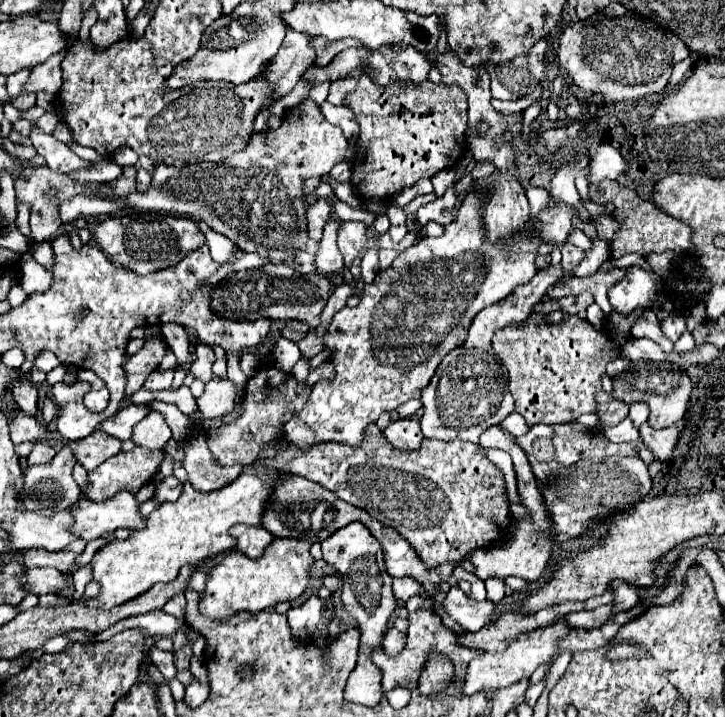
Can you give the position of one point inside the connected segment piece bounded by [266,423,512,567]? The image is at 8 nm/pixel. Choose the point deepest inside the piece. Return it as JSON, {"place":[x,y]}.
{"place":[446,499]}

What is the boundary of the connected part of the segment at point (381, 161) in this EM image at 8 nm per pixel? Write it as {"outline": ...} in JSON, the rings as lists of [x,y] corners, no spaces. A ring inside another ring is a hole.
{"outline":[[[364,73],[352,93],[346,95],[344,105],[354,111],[360,125],[358,137],[358,159],[352,169],[352,185],[360,197],[372,197],[390,201],[404,187],[412,187],[422,177],[434,177],[438,171],[450,167],[462,153],[462,143],[467,143],[468,99],[466,93],[454,83],[388,83],[378,85]]]}

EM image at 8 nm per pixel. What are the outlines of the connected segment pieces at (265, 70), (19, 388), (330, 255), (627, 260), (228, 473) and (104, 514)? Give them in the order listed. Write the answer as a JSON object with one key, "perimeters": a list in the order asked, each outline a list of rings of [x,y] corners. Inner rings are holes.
{"perimeters":[[[[288,29],[280,51],[274,55],[274,59],[270,59],[270,63],[266,63],[266,67],[262,67],[262,75],[258,75],[258,79],[274,83],[274,99],[270,99],[262,111],[266,111],[280,97],[288,95],[304,75],[306,67],[310,67],[310,63],[314,63],[310,37],[296,35],[296,31]]],[[[20,375],[20,379],[10,387],[10,393],[14,395],[18,407],[26,415],[30,415],[30,417],[36,415],[36,411],[38,411],[38,389],[28,381],[28,377]]],[[[330,217],[330,221],[324,227],[324,237],[320,239],[320,249],[314,259],[316,269],[322,273],[340,273],[344,269],[344,259],[336,247],[338,225],[340,225],[340,221]]],[[[636,253],[624,255],[619,259],[610,258],[609,261],[616,268],[628,268],[633,265],[638,265],[646,271],[651,271],[650,266],[646,262],[646,260],[641,255],[638,255]]],[[[198,433],[188,447],[184,449],[184,469],[188,473],[188,481],[194,489],[202,493],[210,493],[216,489],[226,487],[238,475],[242,473],[242,467],[222,467],[220,463],[214,461],[210,451],[206,449],[206,439],[202,433]]],[[[122,491],[114,495],[114,499],[106,501],[90,501],[82,499],[74,505],[74,523],[70,531],[84,541],[96,539],[106,531],[116,531],[120,527],[126,529],[142,529],[146,519],[138,513],[138,501],[134,493]]]]}

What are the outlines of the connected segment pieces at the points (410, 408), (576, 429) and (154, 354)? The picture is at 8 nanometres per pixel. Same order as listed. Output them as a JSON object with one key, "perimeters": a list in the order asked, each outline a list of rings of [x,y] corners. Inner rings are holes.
{"perimeters":[[[[412,399],[402,407],[398,407],[398,411],[396,411],[396,415],[394,415],[394,419],[410,419],[415,416],[416,411],[422,407],[422,403],[420,399]]],[[[580,423],[553,424],[550,426],[548,424],[534,425],[534,427],[530,428],[528,435],[524,435],[524,437],[518,439],[518,444],[527,453],[530,463],[532,463],[532,469],[534,469],[534,475],[536,475],[540,481],[548,481],[550,473],[558,471],[560,467],[570,467],[570,465],[574,465],[574,463],[580,461],[580,459],[592,459],[592,457],[612,457],[612,455],[618,455],[618,457],[638,457],[638,459],[642,459],[644,463],[652,463],[652,455],[650,455],[650,451],[646,449],[646,445],[644,445],[642,441],[612,443],[612,441],[608,441],[602,433],[596,433],[596,429],[592,431],[592,429],[588,429],[588,427],[580,425]],[[537,437],[550,437],[550,439],[552,439],[552,443],[554,443],[554,459],[552,459],[552,461],[540,463],[540,461],[536,461],[536,459],[532,457],[532,443],[536,441]]],[[[152,337],[146,341],[146,345],[132,357],[126,357],[124,361],[124,371],[126,371],[126,395],[130,397],[134,391],[138,391],[146,377],[160,365],[164,353],[166,353],[166,343],[160,337]]]]}

